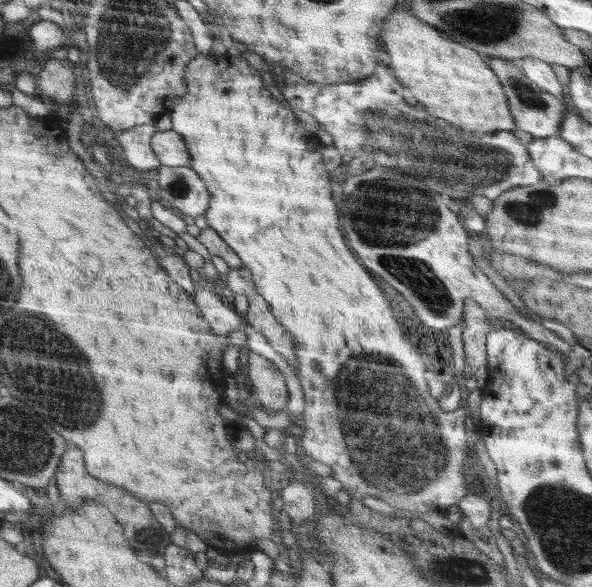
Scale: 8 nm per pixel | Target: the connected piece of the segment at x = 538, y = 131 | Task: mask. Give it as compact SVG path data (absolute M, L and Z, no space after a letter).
M486 56L488 66L492 68L492 72L496 74L498 82L504 86L508 106L515 120L515 125L523 131L529 132L535 137L554 137L557 136L560 130L560 123L564 113L570 109L567 99L558 99L552 94L540 89L534 82L530 82L525 77L523 70L518 67L510 59L492 58Z

